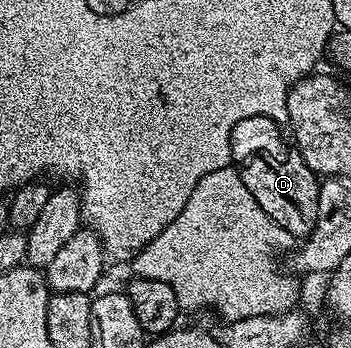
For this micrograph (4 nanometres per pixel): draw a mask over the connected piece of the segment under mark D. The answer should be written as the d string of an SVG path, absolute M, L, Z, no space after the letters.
M267 146L247 158L244 166L238 167L241 180L245 180L245 188L253 192L253 200L261 204L261 208L281 228L285 228L292 239L306 240L313 233L315 225L320 220L321 204L320 179L312 172L298 149L290 148L285 152L277 152Z

